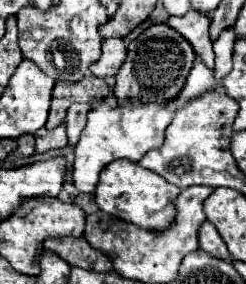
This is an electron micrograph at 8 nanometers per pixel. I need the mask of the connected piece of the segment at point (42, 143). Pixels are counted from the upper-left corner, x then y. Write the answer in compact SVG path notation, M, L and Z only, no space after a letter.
M61 123L61 125L59 125L57 129L53 129L53 131L47 131L45 127L41 127L41 129L35 133L35 139L37 139L37 147L35 147L37 153L45 153L45 151L49 151L49 149L65 147L65 145L67 145L65 123Z

